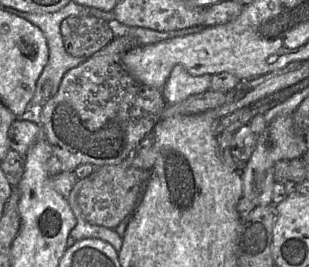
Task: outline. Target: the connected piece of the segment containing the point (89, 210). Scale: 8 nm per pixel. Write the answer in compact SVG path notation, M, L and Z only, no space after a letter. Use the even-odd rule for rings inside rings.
M130 162L96 167L80 189L77 202L86 221L93 225L115 229L135 207L141 185L149 178L149 172L132 166Z

